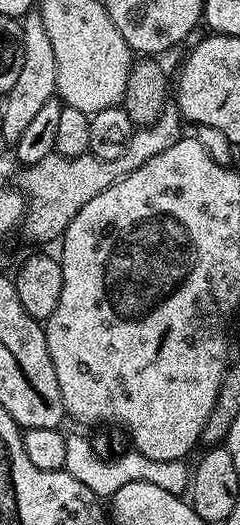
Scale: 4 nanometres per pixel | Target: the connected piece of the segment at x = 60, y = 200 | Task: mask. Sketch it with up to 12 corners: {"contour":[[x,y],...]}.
{"contour":[[174,105],[134,133],[125,153],[52,153],[19,175],[21,224],[51,243],[109,185],[177,145]]}

